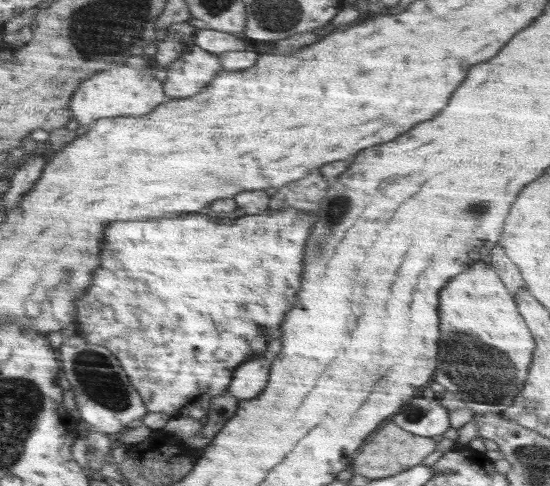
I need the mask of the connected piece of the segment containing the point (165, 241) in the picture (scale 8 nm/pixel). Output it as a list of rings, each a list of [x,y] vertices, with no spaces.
[[[284,209],[276,212],[267,210],[262,212],[262,215],[232,213],[236,217],[236,221],[232,225],[220,225],[214,221],[208,223],[208,217],[200,215],[200,212],[176,215],[170,219],[144,219],[144,221],[112,223],[106,227],[106,245],[102,247],[102,265],[94,273],[94,281],[88,287],[86,295],[80,301],[76,301],[76,307],[78,307],[76,334],[82,336],[82,339],[90,344],[108,348],[114,357],[117,357],[148,412],[165,413],[169,419],[190,417],[203,421],[209,413],[212,397],[226,393],[229,388],[234,369],[238,365],[242,365],[244,361],[248,361],[250,357],[269,355],[268,341],[280,339],[280,335],[282,335],[280,323],[284,321],[286,311],[296,305],[296,293],[302,287],[300,275],[302,275],[302,261],[304,261],[304,245],[316,223],[318,213],[297,211],[296,209]]]

